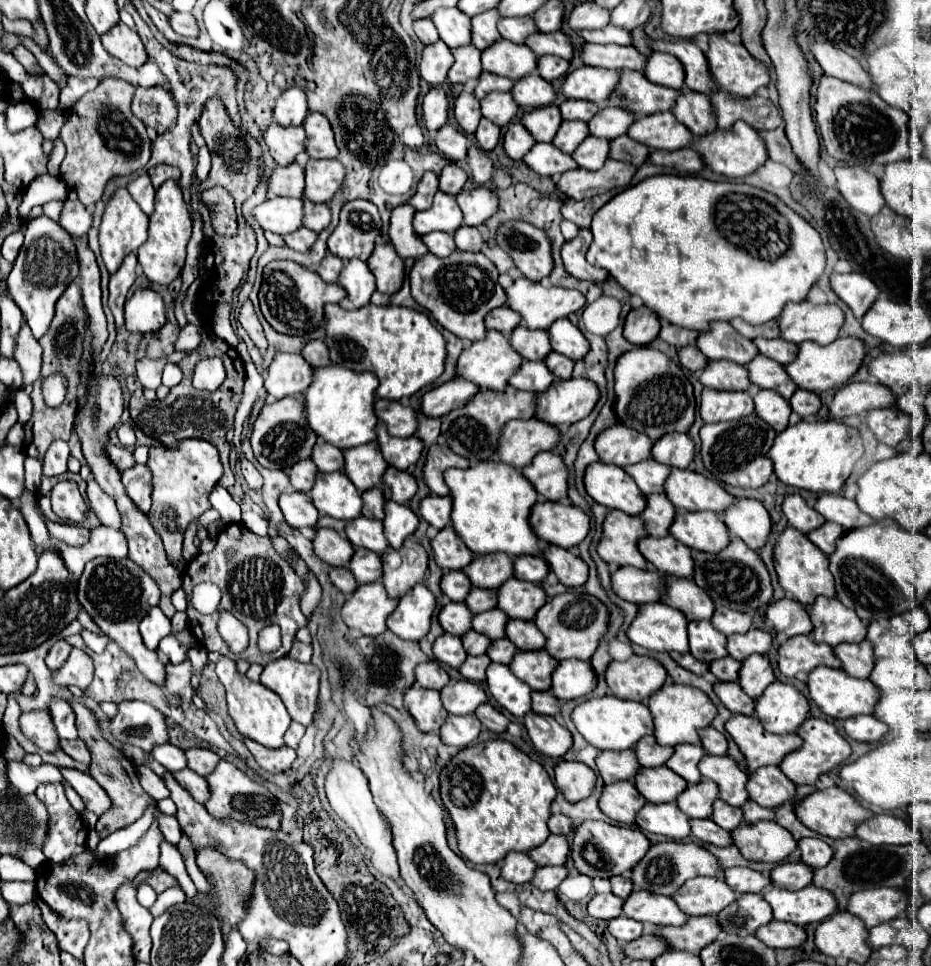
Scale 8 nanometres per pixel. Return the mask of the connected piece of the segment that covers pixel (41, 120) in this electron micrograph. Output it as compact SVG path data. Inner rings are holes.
M60 109L42 111L38 117L38 123L36 123L36 127L42 131L44 139L58 139L60 125L64 125L64 113Z

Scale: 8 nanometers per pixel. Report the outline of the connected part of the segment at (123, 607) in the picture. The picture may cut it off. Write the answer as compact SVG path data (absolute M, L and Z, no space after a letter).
M96 557L86 563L86 569L82 577L78 579L78 601L88 611L88 615L96 621L96 625L114 639L134 661L136 667L156 685L164 683L164 665L160 663L156 651L150 651L144 647L138 623L142 621L144 613L148 613L150 607L158 605L160 591L156 583L148 577L148 573L138 567L130 559L116 559L116 565L112 565L112 559L108 557Z

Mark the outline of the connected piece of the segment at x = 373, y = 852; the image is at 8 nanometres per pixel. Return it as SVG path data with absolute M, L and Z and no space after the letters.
M336 757L332 763L332 769L326 775L326 797L334 813L348 823L348 827L358 835L358 839L364 843L364 847L370 851L370 861L376 871L382 875L390 877L396 881L400 887L404 887L404 881L398 873L398 863L396 863L396 851L392 845L392 829L388 829L388 823L384 821L384 815L378 811L378 807L372 801L372 793L368 789L368 779L366 775L352 763L342 757Z

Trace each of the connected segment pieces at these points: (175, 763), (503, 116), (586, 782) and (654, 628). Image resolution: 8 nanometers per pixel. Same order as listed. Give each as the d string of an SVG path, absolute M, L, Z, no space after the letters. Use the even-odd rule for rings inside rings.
M170 743L154 747L150 753L152 753L152 757L154 757L156 761L160 761L160 763L170 771L170 773L176 773L176 771L180 771L180 769L186 769L186 767L188 767L188 765L186 765L184 751L182 751L180 747L170 745Z
M494 91L488 97L484 97L480 103L482 103L482 115L500 127L508 125L520 111L520 107L514 103L514 97L510 93Z
M560 761L554 773L556 773L556 787L570 803L578 803L584 797L588 797L596 783L594 771L578 761Z
M646 603L640 607L628 629L628 639L650 651L688 653L686 617L664 603Z

